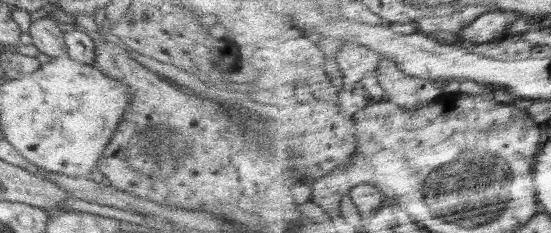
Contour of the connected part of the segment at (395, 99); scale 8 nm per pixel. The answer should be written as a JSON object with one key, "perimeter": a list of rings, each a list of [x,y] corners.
{"perimeter":[[[381,56],[383,59],[374,74],[378,77],[379,86],[385,91],[386,100],[414,112],[427,107],[443,94],[438,82],[407,76],[393,59]]]}

